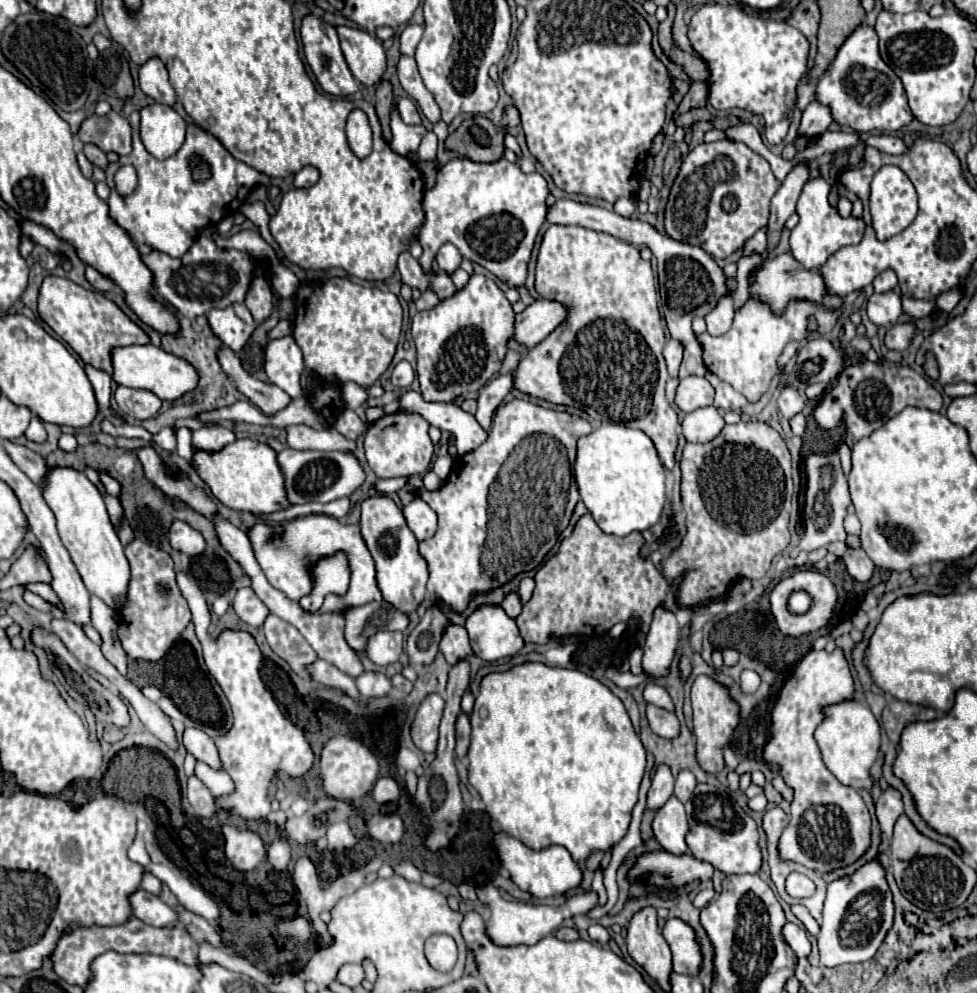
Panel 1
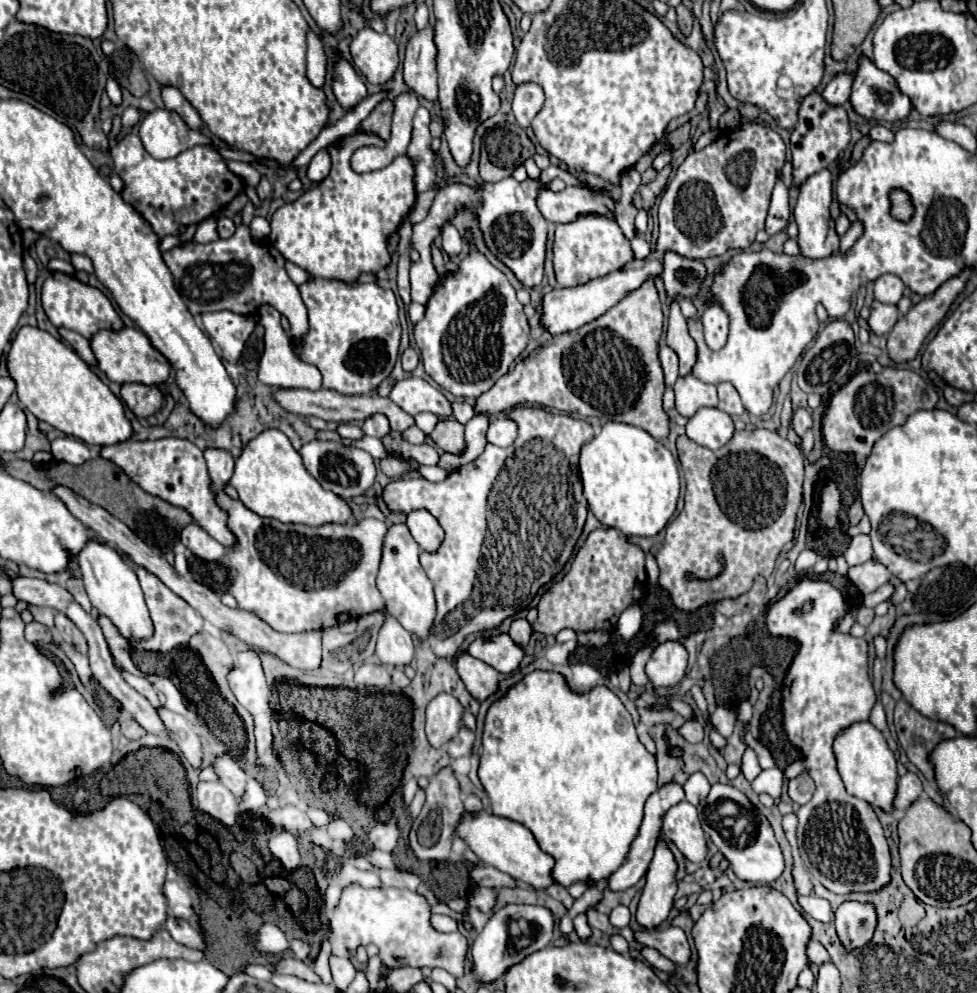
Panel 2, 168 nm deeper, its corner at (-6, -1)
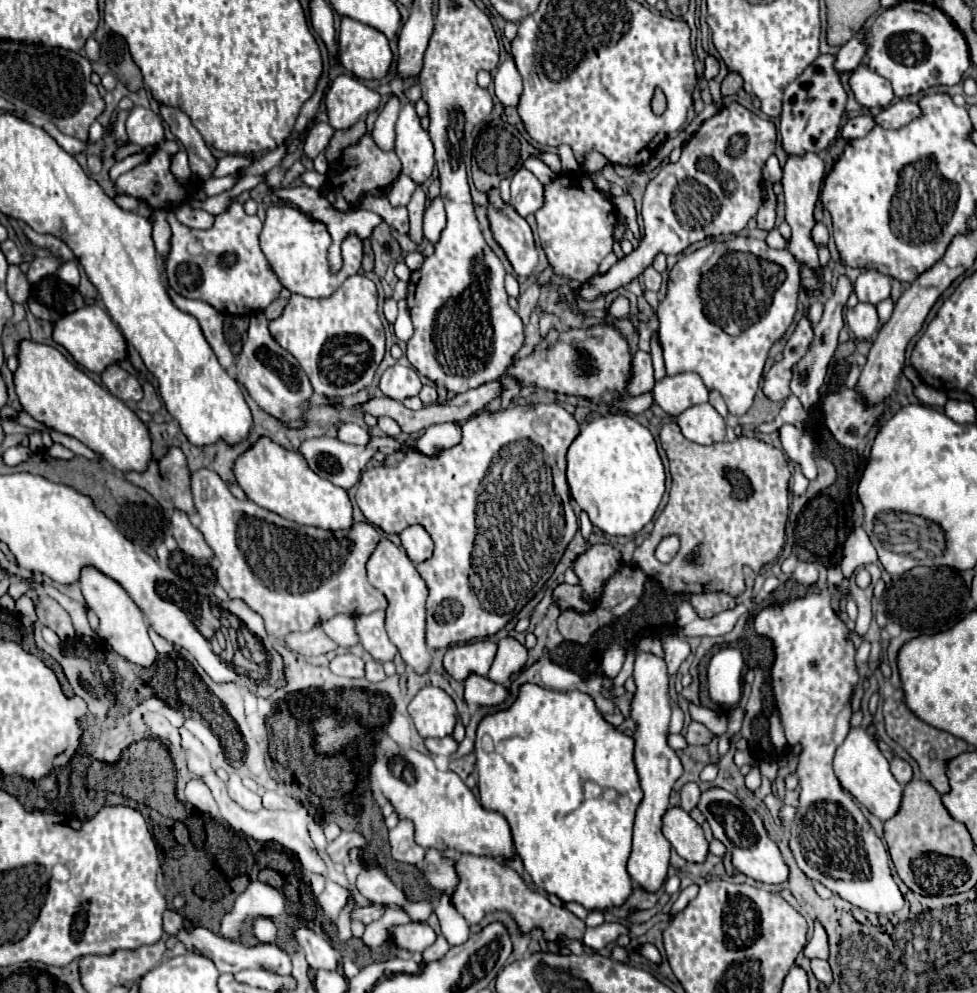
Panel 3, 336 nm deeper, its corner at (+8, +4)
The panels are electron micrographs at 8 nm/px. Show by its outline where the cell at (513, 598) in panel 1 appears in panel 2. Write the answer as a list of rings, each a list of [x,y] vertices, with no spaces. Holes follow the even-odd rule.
[[[518,619],[518,621],[512,623],[512,627],[510,627],[510,637],[512,637],[512,641],[514,641],[520,649],[526,649],[526,645],[528,645],[528,641],[530,641],[530,635],[532,635],[532,627],[530,627],[530,623],[528,623],[526,619]]]

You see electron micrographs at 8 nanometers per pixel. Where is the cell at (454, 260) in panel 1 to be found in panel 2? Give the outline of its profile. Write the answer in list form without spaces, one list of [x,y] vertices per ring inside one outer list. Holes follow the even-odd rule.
[[[448,223],[442,227],[442,249],[452,257],[452,255],[458,255],[462,251],[462,237],[458,233],[458,229]]]

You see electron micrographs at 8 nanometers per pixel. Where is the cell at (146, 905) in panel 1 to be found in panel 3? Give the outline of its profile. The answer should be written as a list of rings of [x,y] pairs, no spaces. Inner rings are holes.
[[[196,926],[196,928],[192,928],[192,930],[182,928],[182,930],[176,932],[174,936],[176,936],[178,942],[184,944],[184,948],[186,948],[188,952],[194,952],[194,954],[200,954],[200,956],[210,958],[210,960],[216,964],[216,968],[218,968],[220,972],[232,972],[232,974],[234,974],[234,972],[240,972],[240,970],[244,970],[244,968],[264,968],[264,970],[274,972],[274,974],[290,974],[290,972],[292,972],[290,956],[288,956],[284,950],[280,950],[276,944],[258,944],[258,946],[248,948],[248,946],[244,946],[244,944],[240,944],[240,942],[228,940],[228,938],[224,938],[224,936],[216,936],[214,932],[210,932],[210,930],[204,928],[204,926]]]

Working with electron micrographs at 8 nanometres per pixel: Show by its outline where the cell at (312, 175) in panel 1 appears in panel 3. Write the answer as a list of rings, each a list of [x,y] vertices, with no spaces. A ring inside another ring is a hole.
[[[316,124],[310,132],[308,132],[308,138],[304,142],[304,156],[308,160],[314,160],[328,144],[330,136],[334,134],[334,128],[330,124]]]

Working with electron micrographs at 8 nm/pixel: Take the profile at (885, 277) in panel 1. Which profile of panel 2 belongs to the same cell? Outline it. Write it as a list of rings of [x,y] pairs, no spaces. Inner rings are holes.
[[[882,275],[874,283],[874,297],[880,303],[898,303],[904,293],[904,283],[896,275]]]

